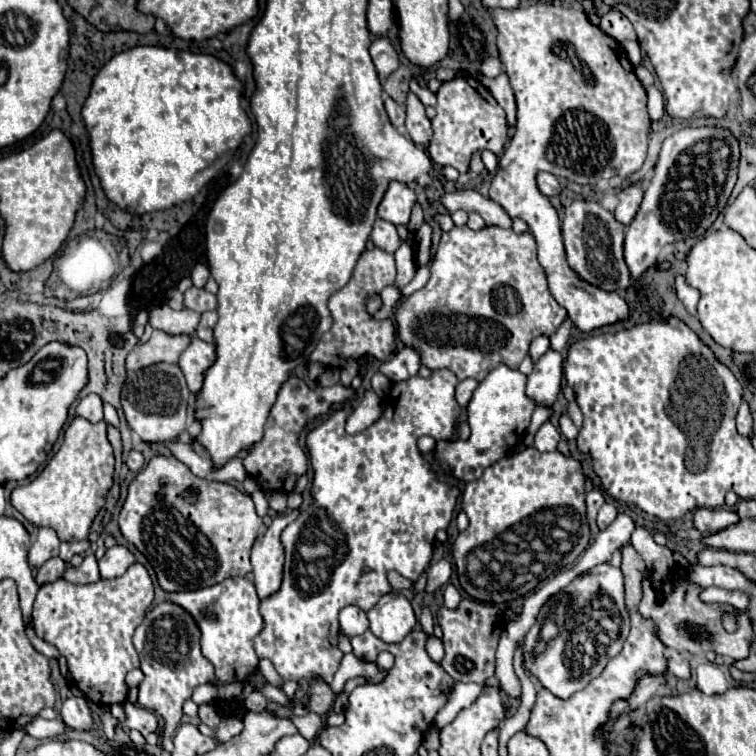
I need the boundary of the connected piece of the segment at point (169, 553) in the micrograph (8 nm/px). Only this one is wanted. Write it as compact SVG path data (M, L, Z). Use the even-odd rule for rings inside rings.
M155 456L137 472L119 514L119 528L151 562L165 592L199 590L225 578L247 576L251 548L267 530L249 494L225 482L197 478L173 456Z

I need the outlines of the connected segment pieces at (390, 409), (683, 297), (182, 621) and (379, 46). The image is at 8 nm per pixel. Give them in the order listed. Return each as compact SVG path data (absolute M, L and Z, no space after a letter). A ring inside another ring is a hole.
M435 370L431 378L413 376L391 388L383 402L383 416L363 430L363 434L351 436L345 432L345 416L351 412L351 406L333 412L323 424L307 434L307 448L313 466L311 494L315 502L281 532L281 546L285 550L283 586L277 594L261 602L265 626L255 636L257 656L269 658L281 678L311 680L313 674L319 674L325 682L331 682L343 656L337 648L341 608L347 604L355 604L363 610L373 608L381 596L392 591L387 579L389 570L397 570L411 582L417 582L427 570L433 558L435 532L449 526L459 490L445 486L435 478L429 462L423 460L417 450L417 438L427 434L437 440L447 440L453 436L461 412L455 402L457 384L457 376L449 370Z
M683 274L677 276L675 288L677 288L677 296L679 296L679 300L683 302L683 306L687 308L687 312L689 312L691 316L695 316L695 308L697 308L697 302L699 302L699 298L701 298L701 294L697 292L697 288L689 286L689 284L685 282L685 276L683 276Z
M169 600L161 602L145 614L145 620L135 630L133 644L141 658L141 670L145 674L143 682L139 684L137 704L163 718L163 748L171 752L173 732L177 730L183 716L183 702L199 684L207 684L209 680L213 680L213 666L209 664L209 660L205 660L205 656L201 656L197 626L193 624L193 620L189 620L189 614L183 608L177 608Z
M385 36L373 40L369 54L371 54L373 64L375 64L375 68L377 68L379 80L385 80L387 76L391 76L391 74L399 68L397 52L395 52L395 48L391 46L391 42L389 42Z

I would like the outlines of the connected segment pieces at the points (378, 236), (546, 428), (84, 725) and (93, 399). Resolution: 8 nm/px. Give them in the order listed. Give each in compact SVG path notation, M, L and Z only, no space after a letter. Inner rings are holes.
M381 218L375 220L373 232L371 232L371 240L373 240L373 244L377 248L381 248L385 252L391 252L391 254L401 246L401 238L397 234L397 228L391 222L381 220Z
M545 422L545 424L539 428L533 446L535 446L537 450L541 450L541 452L547 452L547 450L555 450L559 440L561 440L559 430L557 430L551 422Z
M81 696L81 698L67 698L63 702L63 708L61 708L61 718L67 726L75 728L75 730L91 730L93 728L93 720L91 720L91 714L89 714L89 708L87 708L87 700Z
M97 394L85 396L77 406L77 414L89 422L101 422L103 420L103 400Z

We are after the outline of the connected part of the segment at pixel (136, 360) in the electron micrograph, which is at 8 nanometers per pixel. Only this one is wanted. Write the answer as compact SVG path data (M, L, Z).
M153 330L149 342L135 346L127 360L125 366L127 370L139 370L157 362L169 362L175 364L179 354L191 344L191 336L187 334L167 334L163 330Z

